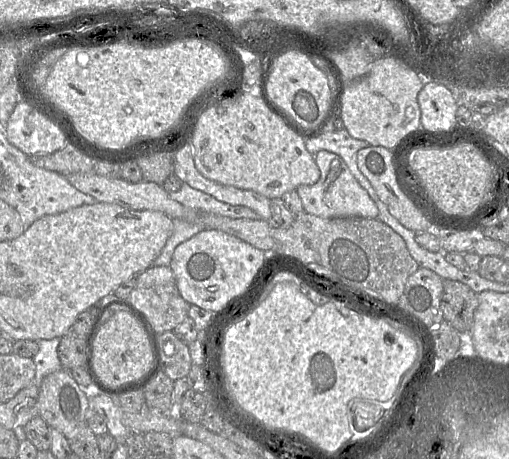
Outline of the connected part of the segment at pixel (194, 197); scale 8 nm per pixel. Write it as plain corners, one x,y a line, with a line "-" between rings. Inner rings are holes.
182,183
180,190
177,192
168,194
171,199
199,213
212,213
235,219
263,220
248,207
233,206
218,201
209,194
191,188
187,183

